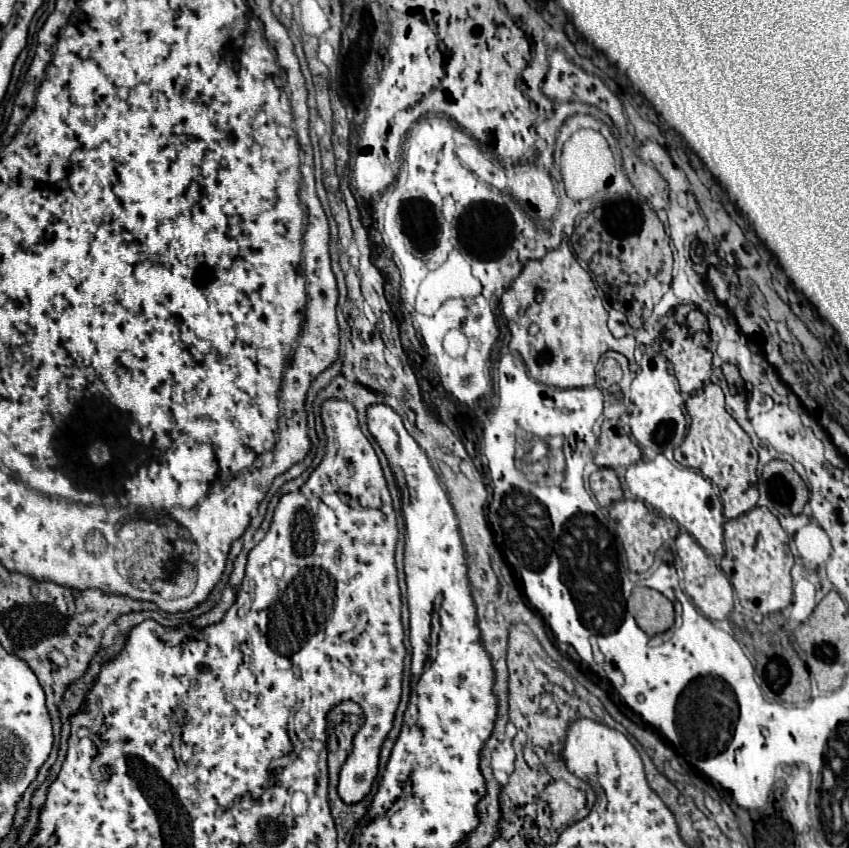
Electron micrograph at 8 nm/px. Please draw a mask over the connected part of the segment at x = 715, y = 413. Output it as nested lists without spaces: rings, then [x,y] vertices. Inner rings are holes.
[[[706,384],[702,390],[690,394],[686,400],[686,412],[690,416],[690,428],[682,446],[674,450],[674,460],[686,468],[700,470],[708,480],[712,480],[720,488],[726,518],[736,518],[748,512],[758,502],[758,452],[752,446],[750,436],[726,412],[722,388],[718,384]]]

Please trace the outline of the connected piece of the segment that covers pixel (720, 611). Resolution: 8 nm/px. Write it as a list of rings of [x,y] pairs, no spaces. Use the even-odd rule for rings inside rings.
[[[684,530],[676,538],[676,552],[684,566],[684,590],[692,598],[694,606],[698,606],[702,610],[702,614],[708,616],[710,620],[728,618],[732,612],[732,606],[734,606],[732,604],[732,584],[730,584],[728,576],[722,572],[722,568],[716,564],[716,560],[710,554],[706,554],[696,544],[696,540]]]

